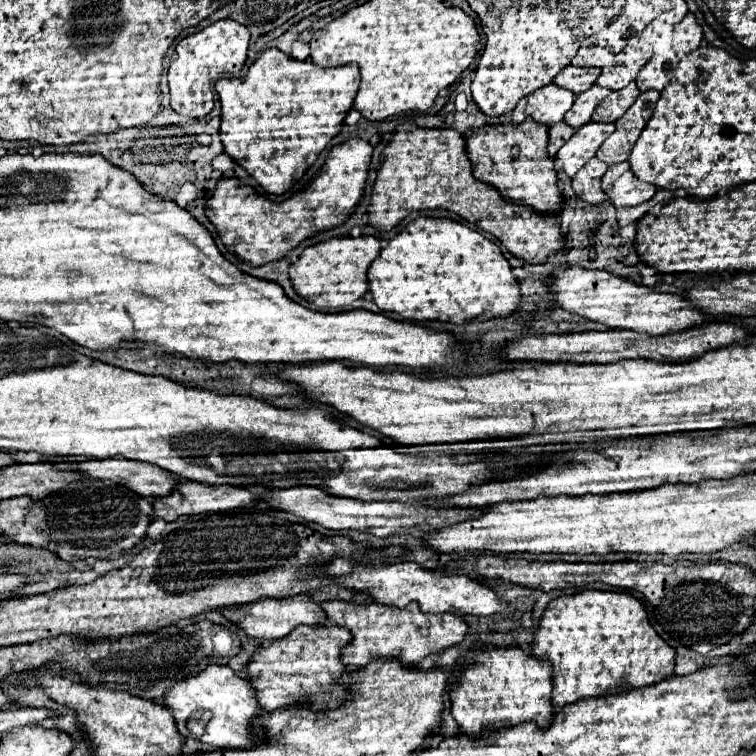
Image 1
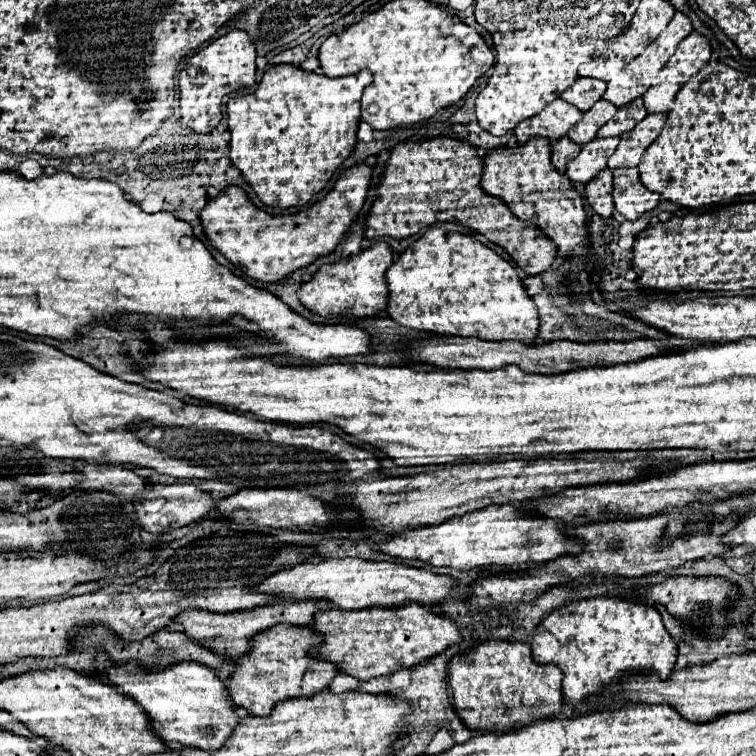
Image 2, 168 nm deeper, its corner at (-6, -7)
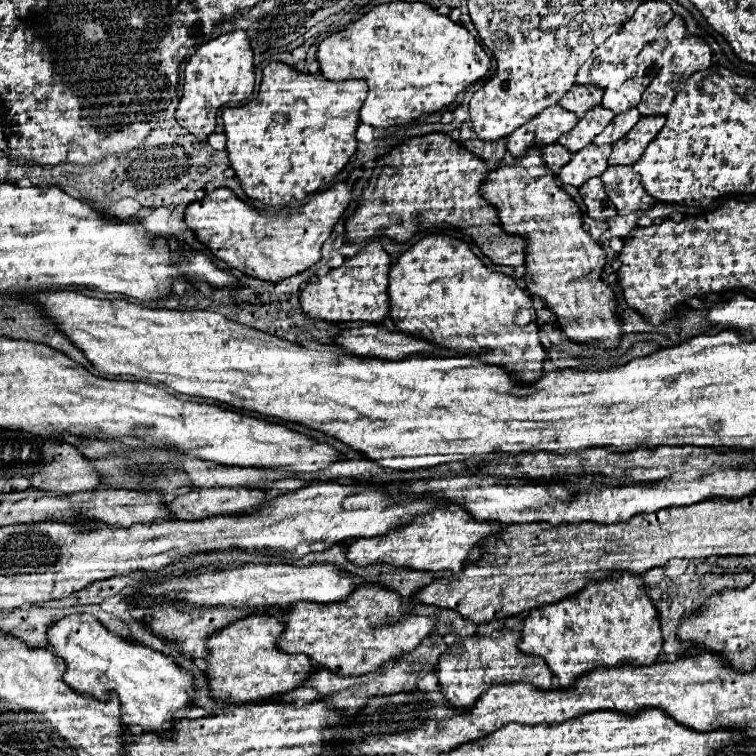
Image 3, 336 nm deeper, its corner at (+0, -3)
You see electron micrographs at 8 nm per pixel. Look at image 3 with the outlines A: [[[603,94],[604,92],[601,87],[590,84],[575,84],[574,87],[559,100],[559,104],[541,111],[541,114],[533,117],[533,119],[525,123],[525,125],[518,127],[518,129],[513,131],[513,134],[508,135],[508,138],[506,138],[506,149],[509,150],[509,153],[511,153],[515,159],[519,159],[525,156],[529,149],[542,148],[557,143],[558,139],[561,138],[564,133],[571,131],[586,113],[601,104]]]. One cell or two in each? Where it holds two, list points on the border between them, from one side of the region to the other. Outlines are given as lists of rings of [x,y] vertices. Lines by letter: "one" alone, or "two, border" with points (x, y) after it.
A: two, border (558, 104), (566, 110), (570, 110), (579, 120)

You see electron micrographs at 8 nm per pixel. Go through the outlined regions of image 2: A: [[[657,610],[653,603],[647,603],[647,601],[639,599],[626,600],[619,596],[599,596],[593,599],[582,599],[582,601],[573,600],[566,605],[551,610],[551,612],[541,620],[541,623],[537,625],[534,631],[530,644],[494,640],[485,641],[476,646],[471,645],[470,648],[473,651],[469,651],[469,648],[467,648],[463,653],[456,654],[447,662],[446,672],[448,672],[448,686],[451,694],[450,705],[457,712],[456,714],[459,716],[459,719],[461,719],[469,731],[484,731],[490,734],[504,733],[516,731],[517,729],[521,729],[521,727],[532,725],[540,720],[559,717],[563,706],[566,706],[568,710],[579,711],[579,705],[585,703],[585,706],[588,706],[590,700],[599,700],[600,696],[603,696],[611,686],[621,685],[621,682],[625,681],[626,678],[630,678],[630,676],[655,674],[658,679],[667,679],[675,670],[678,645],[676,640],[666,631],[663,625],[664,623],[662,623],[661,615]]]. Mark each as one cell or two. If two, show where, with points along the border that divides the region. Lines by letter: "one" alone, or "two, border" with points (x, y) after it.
A: two, border (530, 644), (531, 655), (537, 662), (552, 663), (560, 670), (561, 695), (564, 705)

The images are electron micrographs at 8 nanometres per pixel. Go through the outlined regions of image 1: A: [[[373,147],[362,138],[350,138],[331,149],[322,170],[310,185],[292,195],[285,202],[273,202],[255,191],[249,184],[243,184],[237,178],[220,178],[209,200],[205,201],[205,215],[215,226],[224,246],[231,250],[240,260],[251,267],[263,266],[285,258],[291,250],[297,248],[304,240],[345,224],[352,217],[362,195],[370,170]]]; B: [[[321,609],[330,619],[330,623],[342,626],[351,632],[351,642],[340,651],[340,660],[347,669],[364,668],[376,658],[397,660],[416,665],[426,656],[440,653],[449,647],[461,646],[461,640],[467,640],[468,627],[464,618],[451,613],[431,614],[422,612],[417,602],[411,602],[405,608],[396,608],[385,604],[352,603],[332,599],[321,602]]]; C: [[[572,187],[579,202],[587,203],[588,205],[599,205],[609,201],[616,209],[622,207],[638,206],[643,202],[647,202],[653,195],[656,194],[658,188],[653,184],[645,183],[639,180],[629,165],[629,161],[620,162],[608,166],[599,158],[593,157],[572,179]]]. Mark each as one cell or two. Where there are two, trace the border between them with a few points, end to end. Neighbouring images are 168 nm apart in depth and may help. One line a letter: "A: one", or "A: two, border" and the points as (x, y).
A: one
B: one
C: two, border (608, 166), (600, 178), (601, 188), (608, 200)

